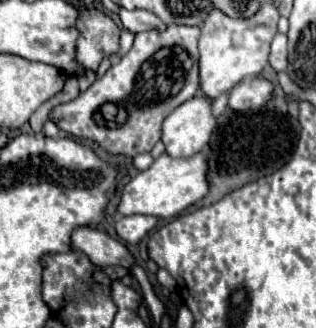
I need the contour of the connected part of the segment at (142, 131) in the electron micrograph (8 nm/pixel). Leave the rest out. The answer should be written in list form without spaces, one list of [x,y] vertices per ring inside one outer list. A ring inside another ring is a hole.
[[[169,25],[163,33],[137,33],[133,47],[119,63],[115,63],[77,99],[51,109],[49,119],[75,139],[95,141],[109,155],[135,157],[137,153],[149,153],[161,139],[161,121],[177,105],[195,97],[199,89],[197,39],[199,27],[189,25]],[[159,51],[167,51],[167,55],[157,63],[153,57]],[[105,103],[117,105],[117,115],[101,115]]]

